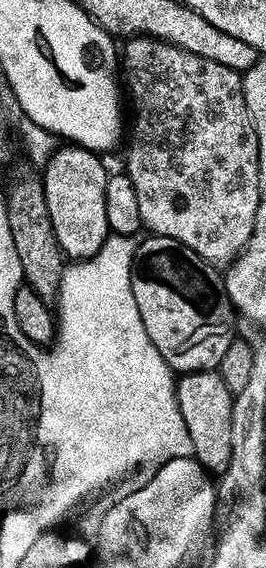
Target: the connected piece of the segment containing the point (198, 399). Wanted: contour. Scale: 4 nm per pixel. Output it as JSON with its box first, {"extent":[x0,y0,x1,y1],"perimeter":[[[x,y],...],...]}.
{"extent":[175,370,235,473],"perimeter":[[[218,370],[189,371],[178,376],[175,396],[181,417],[185,421],[185,429],[189,429],[191,455],[203,466],[204,471],[222,473],[229,465],[233,449],[231,422],[235,401],[229,386],[225,385]]]}

